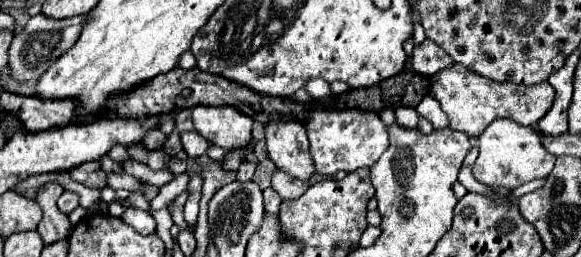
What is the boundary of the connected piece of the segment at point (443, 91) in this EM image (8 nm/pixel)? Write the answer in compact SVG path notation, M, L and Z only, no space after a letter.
M457 63L431 77L429 95L435 97L441 109L449 115L449 127L453 131L467 133L469 137L479 137L479 133L485 131L487 125L491 125L495 119L501 119L501 117L513 119L521 125L535 127L537 121L551 109L555 99L555 91L547 81L529 85L529 87L515 85L515 83L497 83Z

